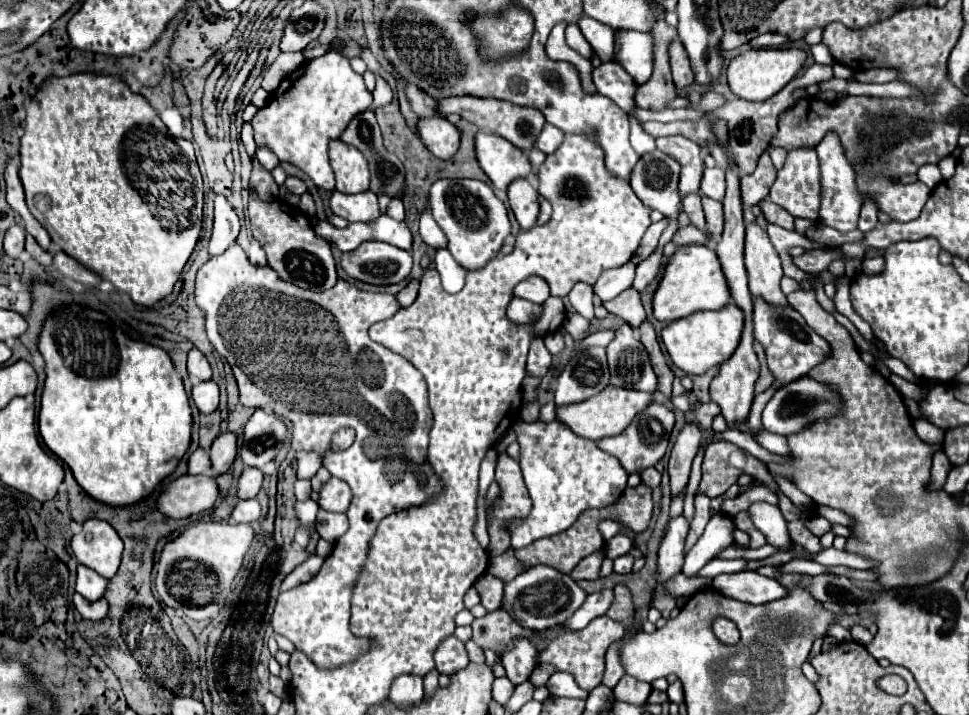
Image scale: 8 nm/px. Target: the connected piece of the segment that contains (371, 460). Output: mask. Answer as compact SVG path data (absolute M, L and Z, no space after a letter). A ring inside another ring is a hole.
M234 242L224 254L212 256L196 274L196 304L206 316L206 332L214 350L228 360L240 388L240 402L252 408L266 408L284 404L292 410L292 448L312 450L322 454L322 466L352 488L352 504L348 510L350 528L344 540L336 540L332 554L324 560L320 572L292 590L280 592L272 628L276 634L286 636L296 650L304 652L318 668L332 670L352 662L368 652L372 640L355 637L350 628L350 594L360 576L360 568L368 558L370 540L382 518L422 504L428 496L440 492L440 482L432 472L426 450L428 432L432 426L432 412L428 406L426 382L420 372L402 356L384 350L368 338L368 328L374 322L392 318L400 304L394 294L364 292L346 280L338 280L334 288L312 292L282 280L268 264L258 266L246 258L246 252ZM342 428L356 430L356 442L346 450L330 450L332 436Z

